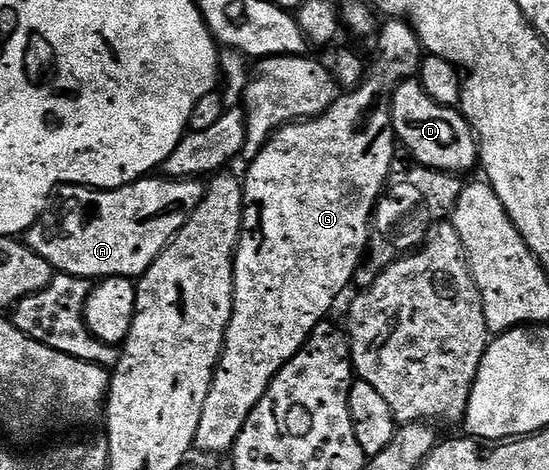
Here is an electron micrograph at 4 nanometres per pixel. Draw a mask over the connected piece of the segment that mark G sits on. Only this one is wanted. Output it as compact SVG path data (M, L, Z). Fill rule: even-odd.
M389 18L386 24L379 28L377 40L377 61L368 65L365 78L356 88L338 95L332 106L321 116L315 116L311 120L299 120L291 124L284 124L282 128L270 136L258 156L252 157L248 162L249 173L243 176L243 187L245 190L245 205L243 206L243 222L241 223L241 237L237 243L237 251L233 254L233 309L229 325L225 331L225 345L221 351L221 360L217 363L217 369L211 382L211 390L207 390L207 402L203 402L203 414L199 414L199 430L195 430L193 439L196 451L201 452L225 452L232 453L233 444L239 438L239 430L243 430L243 422L255 410L259 398L271 386L275 374L299 354L299 350L308 342L309 335L313 333L313 327L322 323L325 316L333 308L333 303L345 292L345 287L354 283L354 276L366 255L365 247L369 244L369 215L373 212L373 203L381 192L381 187L386 187L390 179L390 171L394 167L393 144L395 148L395 137L391 131L389 122L389 101L394 88L403 80L416 77L421 71L423 49L421 40L415 34L413 27L400 18Z

